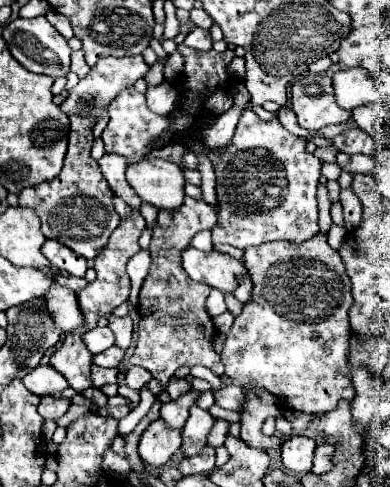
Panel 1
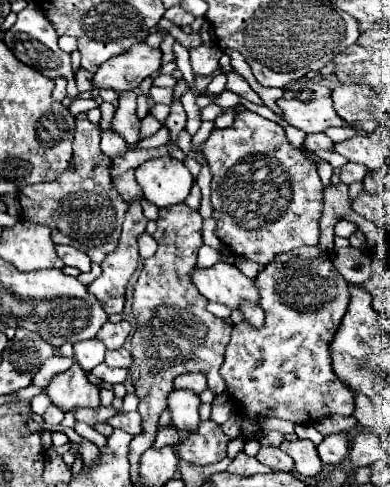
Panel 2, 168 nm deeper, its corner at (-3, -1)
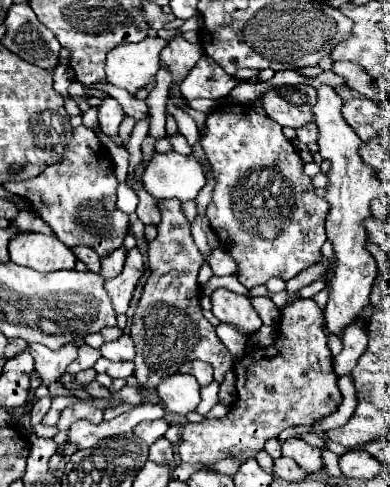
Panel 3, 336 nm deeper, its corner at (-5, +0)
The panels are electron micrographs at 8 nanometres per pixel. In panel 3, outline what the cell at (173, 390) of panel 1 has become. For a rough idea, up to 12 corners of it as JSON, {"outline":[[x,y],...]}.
{"outline":[[202,360],[184,362],[180,372],[192,374],[200,386],[214,380],[214,370]]}

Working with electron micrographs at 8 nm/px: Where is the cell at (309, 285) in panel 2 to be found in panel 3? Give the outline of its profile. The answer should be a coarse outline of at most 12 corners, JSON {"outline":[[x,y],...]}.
{"outline":[[314,300],[238,360],[238,398],[188,422],[180,458],[256,458],[342,402]]}

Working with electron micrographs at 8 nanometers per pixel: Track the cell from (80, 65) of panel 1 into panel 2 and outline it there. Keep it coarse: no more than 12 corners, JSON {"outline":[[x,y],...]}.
{"outline":[[84,67],[76,73],[76,85],[80,91],[92,91],[88,73]]}

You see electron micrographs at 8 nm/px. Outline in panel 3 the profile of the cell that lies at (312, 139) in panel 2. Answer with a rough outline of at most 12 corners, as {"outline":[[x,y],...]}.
{"outline":[[314,122],[296,130],[304,144],[316,142],[318,128]]}

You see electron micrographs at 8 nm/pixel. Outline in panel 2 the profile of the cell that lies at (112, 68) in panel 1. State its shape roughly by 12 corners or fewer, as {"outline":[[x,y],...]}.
{"outline":[[146,43],[108,59],[92,77],[96,89],[128,91],[162,67]]}

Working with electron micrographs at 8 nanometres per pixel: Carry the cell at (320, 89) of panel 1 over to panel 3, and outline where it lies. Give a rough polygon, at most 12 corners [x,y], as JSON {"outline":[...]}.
{"outline":[[280,86],[260,96],[280,126],[312,122],[316,88]]}

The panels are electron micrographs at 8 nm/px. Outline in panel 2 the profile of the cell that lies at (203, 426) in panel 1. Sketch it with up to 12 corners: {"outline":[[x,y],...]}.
{"outline":[[184,389],[168,397],[172,425],[192,433],[200,425],[200,399]]}

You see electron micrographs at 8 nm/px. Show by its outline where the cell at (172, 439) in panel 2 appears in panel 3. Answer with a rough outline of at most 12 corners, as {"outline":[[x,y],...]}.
{"outline":[[162,438],[150,446],[150,460],[170,464],[172,444]]}

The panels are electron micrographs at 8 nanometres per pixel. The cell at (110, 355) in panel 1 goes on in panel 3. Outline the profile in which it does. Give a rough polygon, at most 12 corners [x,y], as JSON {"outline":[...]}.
{"outline":[[130,334],[104,344],[100,352],[108,360],[132,360],[134,340]]}

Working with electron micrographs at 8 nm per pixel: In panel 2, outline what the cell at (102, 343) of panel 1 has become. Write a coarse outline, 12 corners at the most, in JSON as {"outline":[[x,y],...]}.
{"outline":[[96,337],[74,345],[84,371],[104,361],[106,345]]}

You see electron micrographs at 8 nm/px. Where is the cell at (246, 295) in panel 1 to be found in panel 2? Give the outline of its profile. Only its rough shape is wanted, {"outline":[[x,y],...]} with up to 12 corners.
{"outline":[[244,301],[240,311],[244,319],[254,325],[264,325],[264,311],[260,303]]}

